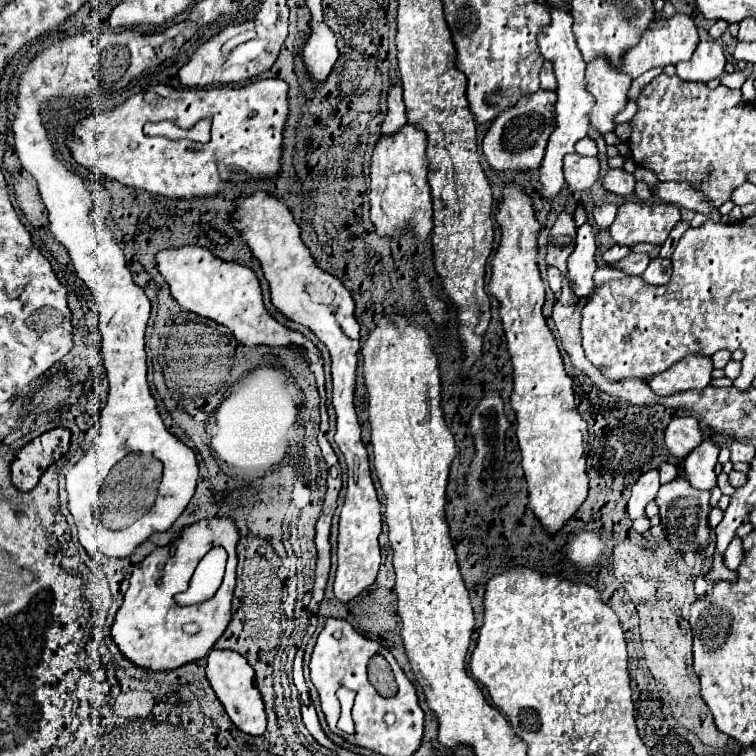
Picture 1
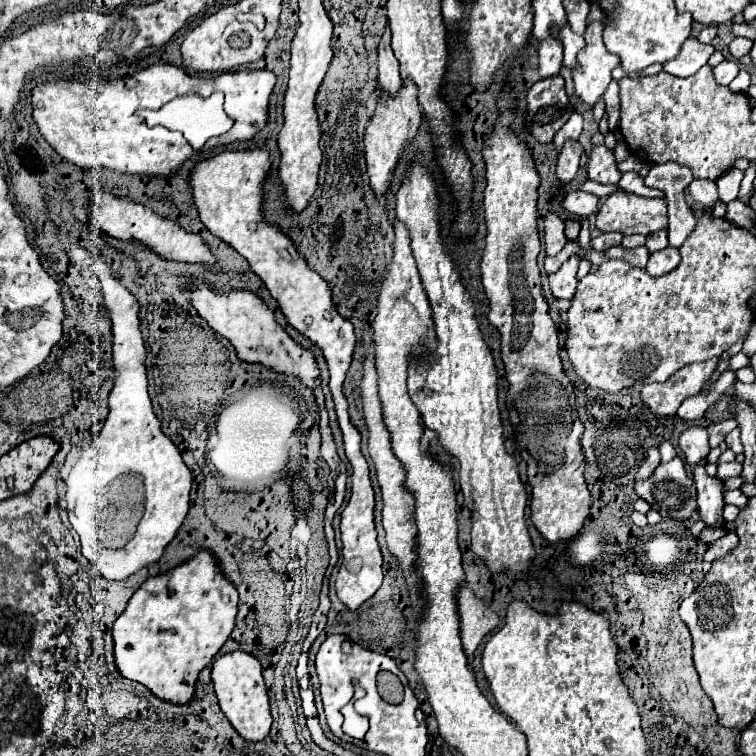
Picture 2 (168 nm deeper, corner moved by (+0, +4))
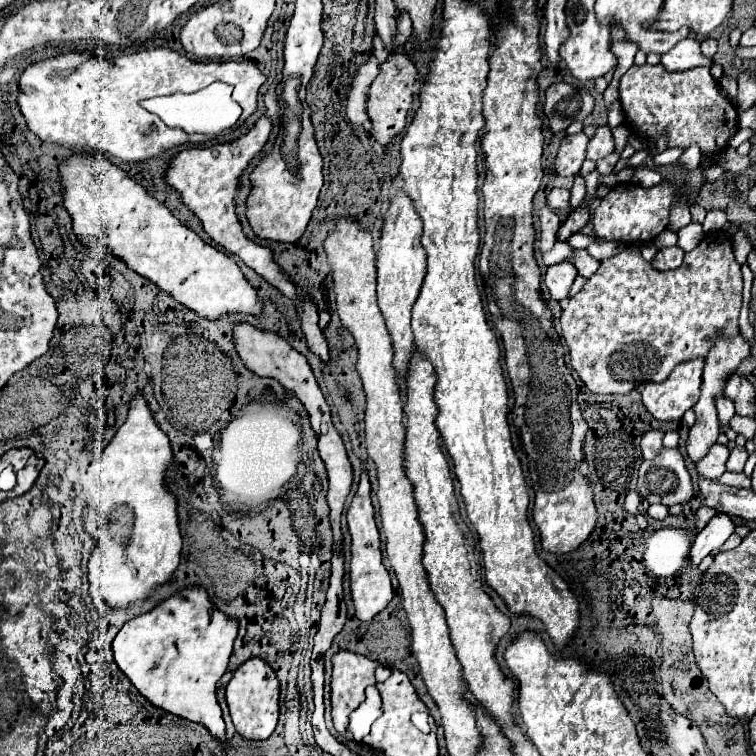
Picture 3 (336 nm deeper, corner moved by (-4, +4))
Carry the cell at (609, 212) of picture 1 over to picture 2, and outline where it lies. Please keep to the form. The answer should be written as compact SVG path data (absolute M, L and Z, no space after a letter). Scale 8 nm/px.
M570 191L562 199L562 209L566 209L568 213L574 213L578 217L588 217L588 215L596 213L598 197L590 195L590 193L584 193L584 191Z

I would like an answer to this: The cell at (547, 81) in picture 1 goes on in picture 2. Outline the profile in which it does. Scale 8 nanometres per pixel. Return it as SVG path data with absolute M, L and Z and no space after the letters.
M550 37L550 41L540 41L540 67L538 73L540 77L552 77L560 71L562 67L562 45L558 45L558 41L554 41L554 37Z

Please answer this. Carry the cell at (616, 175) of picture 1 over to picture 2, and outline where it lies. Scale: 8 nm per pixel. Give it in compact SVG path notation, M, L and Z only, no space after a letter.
M606 145L592 147L590 161L588 161L588 177L604 185L616 185L620 175L622 173L616 167L616 159L612 151Z

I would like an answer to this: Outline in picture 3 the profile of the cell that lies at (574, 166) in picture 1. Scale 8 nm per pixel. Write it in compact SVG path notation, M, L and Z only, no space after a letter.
M576 133L576 135L566 135L562 139L554 169L558 175L562 177L574 177L580 173L580 167L586 159L586 147L588 147L588 137L584 133Z

